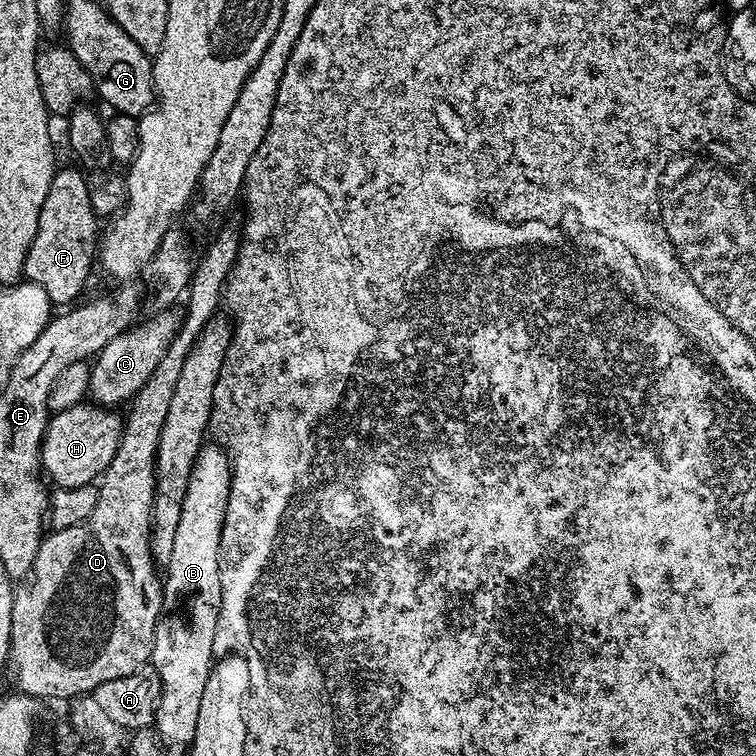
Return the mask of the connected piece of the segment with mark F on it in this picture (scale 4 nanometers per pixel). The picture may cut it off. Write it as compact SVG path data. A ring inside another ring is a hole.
M76 166L61 167L56 171L50 182L50 194L46 194L46 202L42 202L38 234L34 234L34 242L24 263L24 276L42 286L56 306L68 306L81 299L80 291L87 286L92 264L94 268L98 260L101 221L92 208L90 184L84 181L84 177L85 173Z

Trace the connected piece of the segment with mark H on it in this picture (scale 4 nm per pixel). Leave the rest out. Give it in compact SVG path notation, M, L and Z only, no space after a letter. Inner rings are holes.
M85 402L57 412L49 419L44 445L40 448L40 462L43 475L49 481L52 479L56 488L86 486L104 475L124 433L125 417L116 412L119 411L108 406Z

